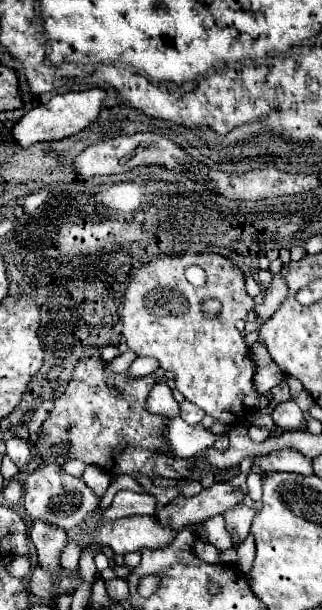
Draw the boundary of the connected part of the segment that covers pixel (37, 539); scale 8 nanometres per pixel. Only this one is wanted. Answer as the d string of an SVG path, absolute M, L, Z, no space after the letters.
M34 520L32 530L30 530L30 540L36 548L38 562L46 570L56 570L60 568L60 552L66 546L68 538L66 532L60 530L58 526L48 526L48 522Z

